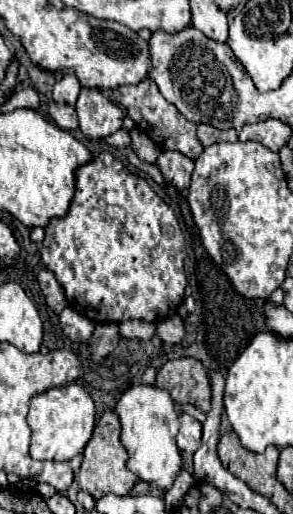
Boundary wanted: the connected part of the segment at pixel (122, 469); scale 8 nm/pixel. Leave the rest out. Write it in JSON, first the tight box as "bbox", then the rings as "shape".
{"bbox":[79,410,137,498],"shape":[[[105,410],[103,416],[99,418],[99,422],[95,424],[95,432],[93,438],[87,442],[85,452],[83,452],[83,464],[81,464],[81,472],[79,472],[79,486],[83,490],[87,490],[93,498],[99,498],[103,494],[117,494],[117,496],[127,496],[133,488],[133,484],[137,482],[137,476],[127,468],[127,450],[123,448],[121,440],[119,440],[119,418],[115,412]]]}

